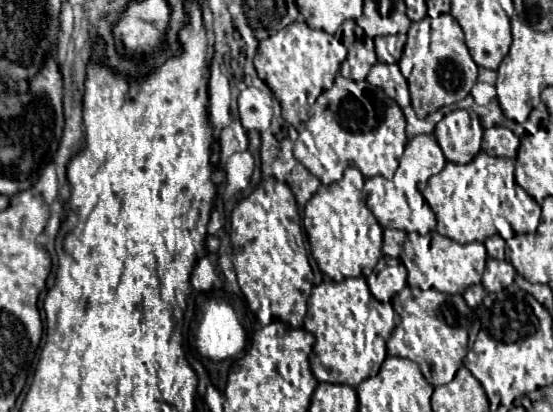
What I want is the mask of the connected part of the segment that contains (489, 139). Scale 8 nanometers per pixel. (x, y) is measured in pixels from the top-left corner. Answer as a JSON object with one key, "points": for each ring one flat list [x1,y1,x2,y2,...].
{"points":[[493,126,485,130,483,134,483,152,489,156,505,156,505,158,515,158,517,148,519,148,519,138,505,126]]}

